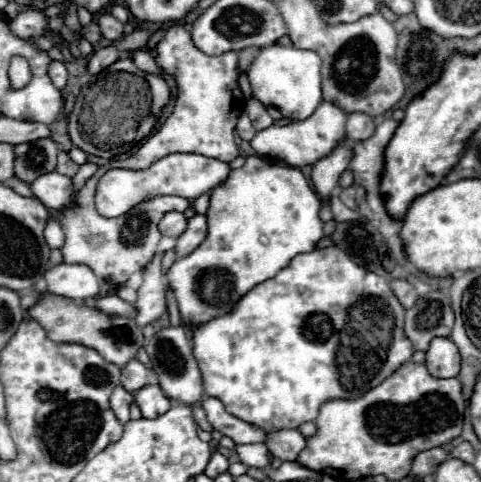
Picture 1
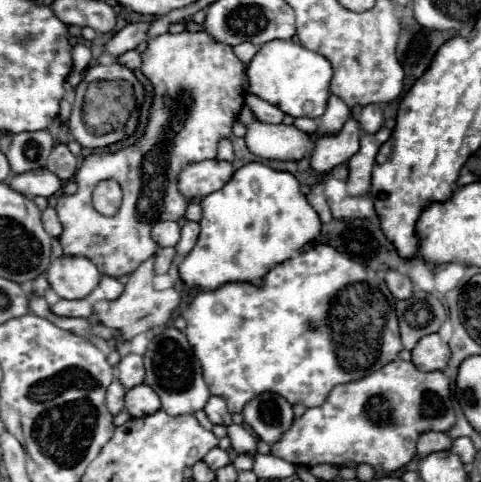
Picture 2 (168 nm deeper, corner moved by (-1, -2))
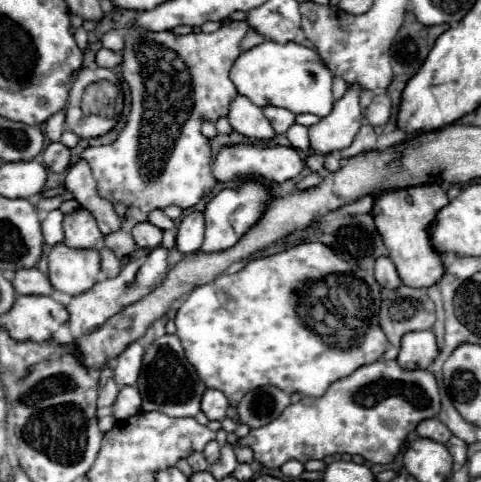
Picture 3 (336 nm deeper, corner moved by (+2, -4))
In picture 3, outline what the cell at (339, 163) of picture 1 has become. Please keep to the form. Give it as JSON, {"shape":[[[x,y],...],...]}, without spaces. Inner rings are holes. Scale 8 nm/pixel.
{"shape":[[[351,84],[347,88],[347,92],[343,94],[343,98],[339,98],[333,106],[333,112],[325,118],[321,118],[315,126],[309,126],[309,140],[311,140],[311,148],[319,154],[329,154],[329,152],[335,152],[335,150],[343,150],[347,148],[355,134],[359,132],[361,124],[363,124],[363,110],[359,106],[359,94],[361,94],[361,88],[359,84]]]}

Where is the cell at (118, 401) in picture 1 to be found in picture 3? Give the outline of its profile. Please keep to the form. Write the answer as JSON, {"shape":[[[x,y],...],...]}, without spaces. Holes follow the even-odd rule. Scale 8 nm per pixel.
{"shape":[[[109,380],[109,382],[99,390],[99,400],[97,400],[97,404],[99,404],[99,406],[113,406],[117,394],[119,394],[119,386],[115,384],[115,380]]]}

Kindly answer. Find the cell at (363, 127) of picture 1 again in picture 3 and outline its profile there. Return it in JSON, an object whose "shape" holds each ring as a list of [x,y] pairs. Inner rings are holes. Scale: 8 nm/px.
{"shape":[[[377,94],[371,106],[365,110],[365,120],[371,126],[383,126],[391,116],[391,98],[387,94]]]}

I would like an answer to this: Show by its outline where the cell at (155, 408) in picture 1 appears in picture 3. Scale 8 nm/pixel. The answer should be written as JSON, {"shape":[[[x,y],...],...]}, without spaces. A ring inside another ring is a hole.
{"shape":[[[125,386],[117,394],[117,400],[113,402],[113,416],[117,420],[127,420],[129,416],[135,416],[141,412],[141,394],[135,386]]]}

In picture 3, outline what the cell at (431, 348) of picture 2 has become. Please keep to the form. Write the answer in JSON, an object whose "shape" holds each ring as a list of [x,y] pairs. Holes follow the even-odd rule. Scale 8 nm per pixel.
{"shape":[[[431,330],[407,332],[401,338],[397,364],[405,370],[427,368],[437,358],[437,354],[439,354],[439,350],[435,344],[435,334]]]}

